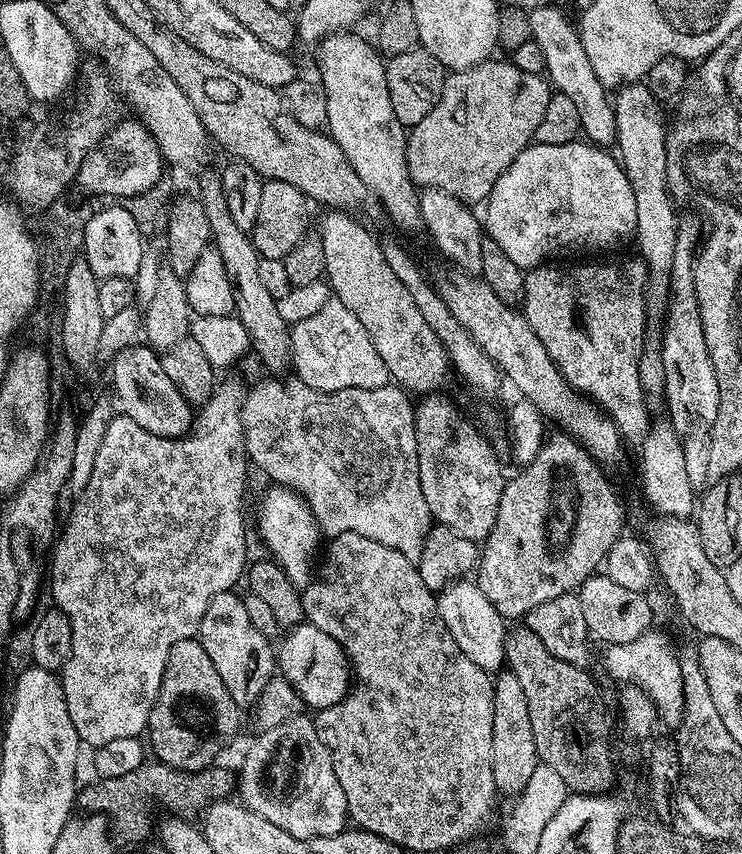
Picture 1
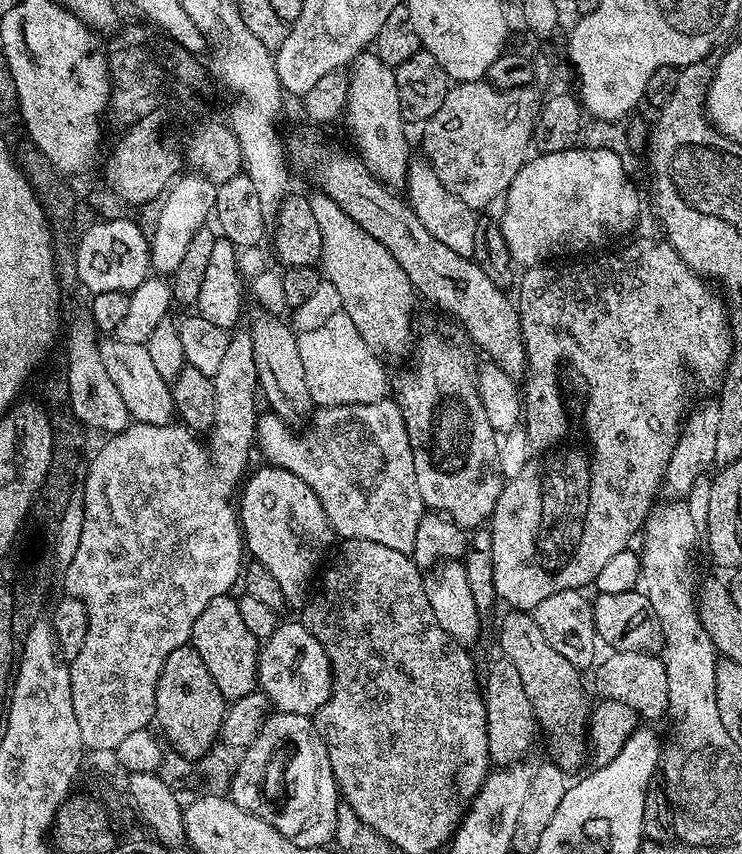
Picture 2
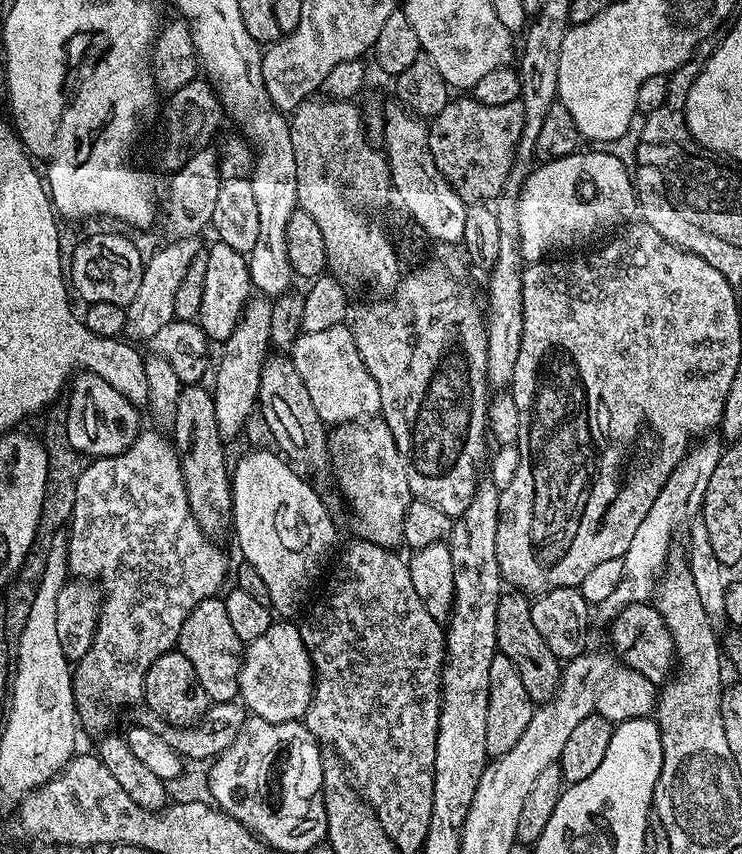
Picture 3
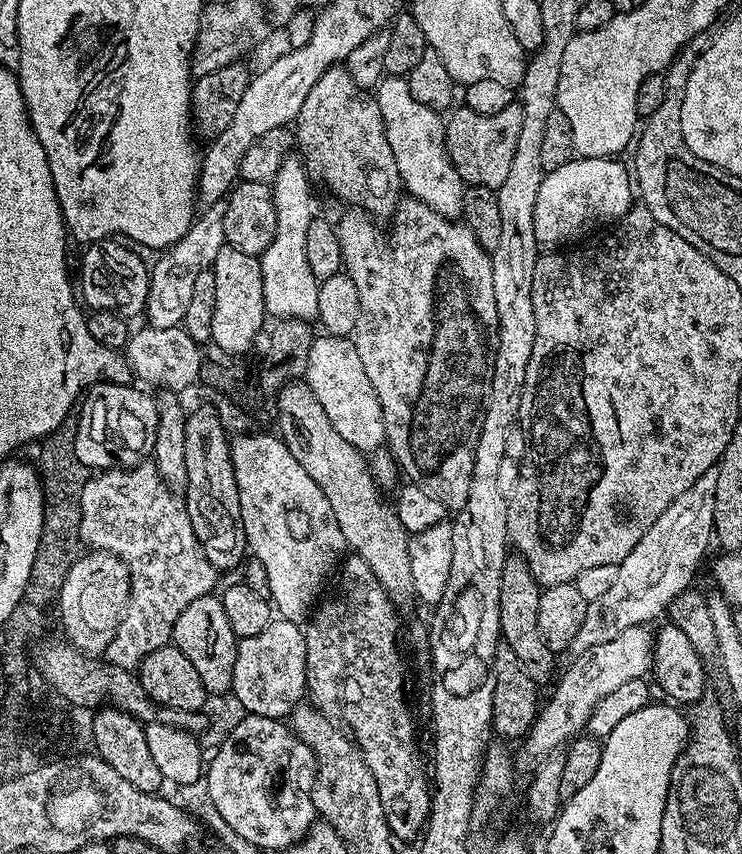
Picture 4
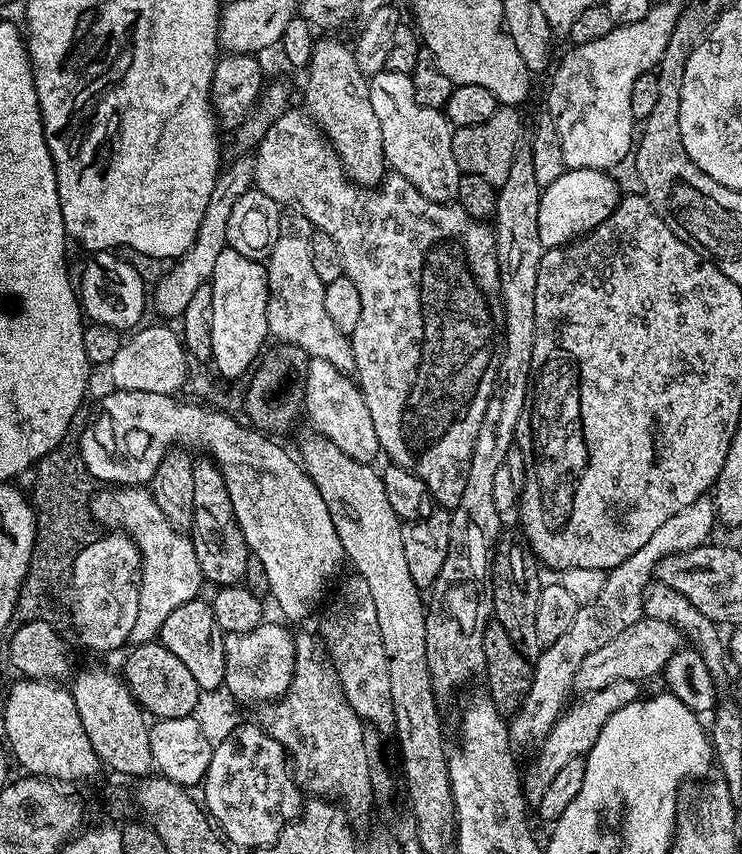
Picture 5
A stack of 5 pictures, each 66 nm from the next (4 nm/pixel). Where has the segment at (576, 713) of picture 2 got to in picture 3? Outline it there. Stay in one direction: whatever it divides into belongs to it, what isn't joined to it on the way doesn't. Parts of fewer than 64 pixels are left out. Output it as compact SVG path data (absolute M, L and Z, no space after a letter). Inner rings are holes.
M504 590L498 602L498 622L496 623L496 646L499 655L510 658L514 666L518 666L518 674L522 674L522 683L526 685L526 694L530 694L533 702L551 699L554 689L561 677L562 662L542 642L542 634L534 626L532 617L532 600L523 592Z

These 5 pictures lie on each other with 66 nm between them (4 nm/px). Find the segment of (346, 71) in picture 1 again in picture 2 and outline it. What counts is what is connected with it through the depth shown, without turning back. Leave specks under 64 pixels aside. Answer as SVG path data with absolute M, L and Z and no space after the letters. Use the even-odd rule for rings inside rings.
M365 50L350 64L348 102L342 117L348 123L348 132L356 143L355 155L363 160L373 176L385 186L403 185L408 179L408 136L404 133L406 121L400 113L396 73L376 57L375 51Z

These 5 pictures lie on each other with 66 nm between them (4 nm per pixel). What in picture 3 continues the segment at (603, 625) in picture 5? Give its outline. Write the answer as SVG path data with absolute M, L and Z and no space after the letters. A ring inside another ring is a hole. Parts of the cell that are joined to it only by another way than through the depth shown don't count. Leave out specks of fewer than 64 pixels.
M707 437L701 444L695 445L684 457L683 462L675 468L663 490L659 492L658 498L654 500L649 513L638 526L638 531L634 533L633 541L627 548L627 554L622 558L624 562L622 582L610 598L606 598L606 602L598 605L598 612L602 615L612 618L623 608L647 603L653 599L660 575L665 571L672 554L670 548L674 534L680 528L691 525L694 519L701 515L706 488L715 467L718 466L718 458L721 457L723 449L717 437Z

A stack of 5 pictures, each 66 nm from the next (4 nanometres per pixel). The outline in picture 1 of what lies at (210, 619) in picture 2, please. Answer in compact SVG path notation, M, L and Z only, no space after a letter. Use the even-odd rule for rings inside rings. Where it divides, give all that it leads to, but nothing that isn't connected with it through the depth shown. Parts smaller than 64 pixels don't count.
M229 590L222 594L214 594L210 598L210 606L206 606L206 614L202 614L198 639L200 644L210 654L210 662L218 674L222 674L222 682L226 682L226 690L241 706L255 705L260 695L269 687L268 679L277 667L278 660L269 637L262 635L258 626L250 622L250 614L246 614L244 596Z

